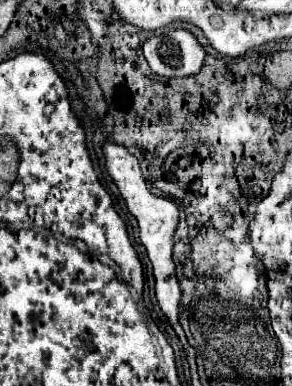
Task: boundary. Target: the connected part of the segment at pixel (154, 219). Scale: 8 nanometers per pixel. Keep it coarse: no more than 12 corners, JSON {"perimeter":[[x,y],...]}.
{"perimeter":[[106,141],[108,175],[138,219],[158,305],[176,321],[178,207],[150,193],[138,159]]}

